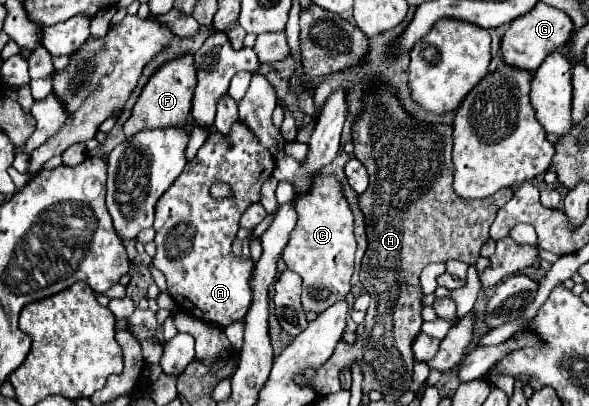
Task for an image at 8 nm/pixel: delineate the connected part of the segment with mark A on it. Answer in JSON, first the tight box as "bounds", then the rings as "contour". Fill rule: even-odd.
{"bounds":[153,122,275,328],"contour":[[[235,122],[229,136],[221,136],[219,132],[213,130],[205,140],[205,144],[199,148],[197,156],[183,168],[181,176],[177,176],[175,184],[165,192],[165,196],[161,196],[161,200],[155,206],[153,228],[157,232],[155,234],[157,254],[153,256],[153,264],[157,270],[165,274],[167,294],[177,302],[177,310],[187,312],[193,318],[203,320],[207,324],[217,324],[219,328],[243,320],[253,296],[249,288],[249,278],[254,262],[242,256],[235,256],[231,252],[231,244],[239,230],[241,214],[261,198],[261,186],[271,176],[275,164],[273,154],[259,144],[255,134],[243,122]],[[217,182],[229,184],[231,188],[229,198],[215,200],[211,196],[211,186]]]}

